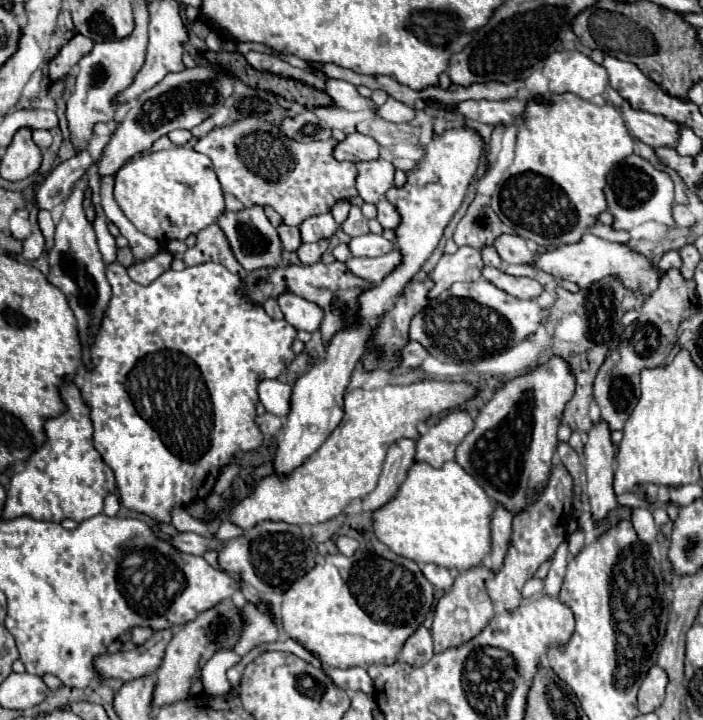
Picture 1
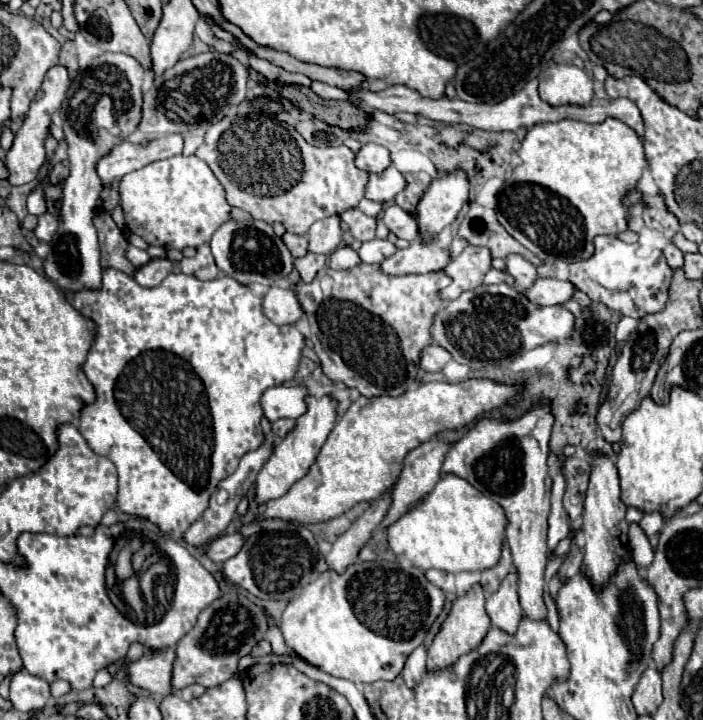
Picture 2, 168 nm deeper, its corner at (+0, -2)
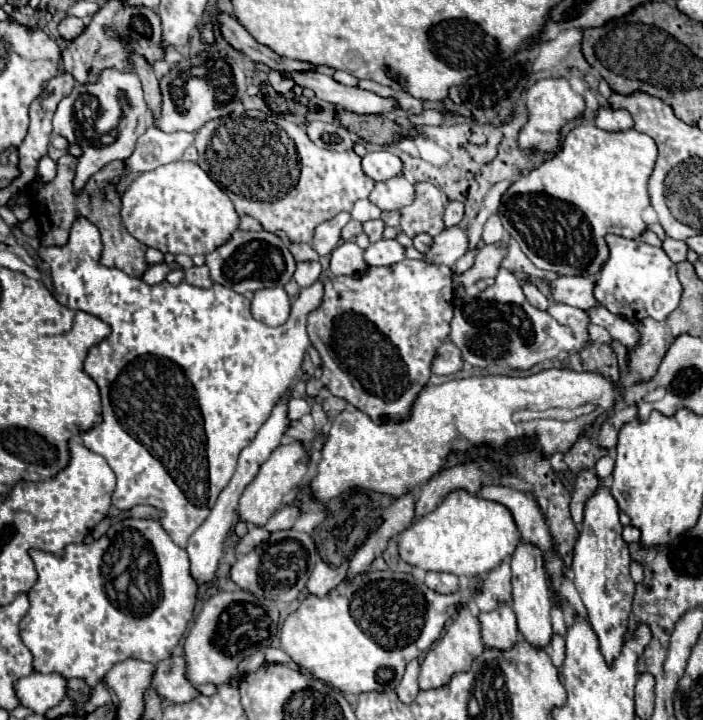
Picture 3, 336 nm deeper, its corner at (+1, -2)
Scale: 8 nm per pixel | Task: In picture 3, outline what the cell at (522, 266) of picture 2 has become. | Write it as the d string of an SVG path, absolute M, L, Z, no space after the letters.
M521 280L521 284L523 284L523 292L525 292L525 296L527 296L527 300L535 306L535 308L539 308L539 310L547 310L549 308L549 300L539 292L539 288L531 282L531 280Z

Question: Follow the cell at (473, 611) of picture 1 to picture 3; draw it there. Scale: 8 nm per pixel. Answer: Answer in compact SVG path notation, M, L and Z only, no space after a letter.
M463 606L455 620L449 624L445 636L433 644L433 648L427 652L423 664L421 664L421 674L419 674L419 688L423 690L429 690L429 688L439 688L439 686L445 686L449 682L449 678L457 672L463 672L463 670L469 670L471 662L483 652L485 644L483 644L483 638L481 638L481 628L479 628L479 618L471 614L471 610L467 606Z

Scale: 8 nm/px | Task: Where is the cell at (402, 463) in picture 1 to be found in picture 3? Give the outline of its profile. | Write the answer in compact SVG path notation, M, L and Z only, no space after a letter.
M319 560L315 570L311 572L311 578L307 582L307 590L315 596L325 596L339 582L343 582L347 578L347 568L349 568L349 560L347 560L347 564L341 564L339 568L331 568L329 564L323 564L323 560Z

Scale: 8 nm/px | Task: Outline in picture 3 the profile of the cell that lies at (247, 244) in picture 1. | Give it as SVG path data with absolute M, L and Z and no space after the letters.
M235 230L231 238L207 254L207 266L211 272L211 280L223 284L239 294L257 292L261 288L285 286L295 272L295 260L289 248L281 242L279 236L259 230L259 232L243 232Z

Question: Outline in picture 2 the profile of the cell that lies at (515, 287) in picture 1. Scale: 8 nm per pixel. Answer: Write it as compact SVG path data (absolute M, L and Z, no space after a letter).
M538 278L536 284L524 292L528 300L540 306L552 306L552 304L564 304L572 300L576 292L576 286L568 280L556 280L556 278Z

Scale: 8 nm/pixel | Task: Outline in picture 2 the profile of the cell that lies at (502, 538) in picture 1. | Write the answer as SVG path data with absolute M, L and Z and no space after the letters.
M504 544L500 562L498 562L494 568L490 568L490 570L484 570L484 572L482 572L480 586L482 586L482 590L484 590L484 596L494 594L494 592L498 590L500 582L502 582L510 572L512 572L512 554L510 554L508 544Z

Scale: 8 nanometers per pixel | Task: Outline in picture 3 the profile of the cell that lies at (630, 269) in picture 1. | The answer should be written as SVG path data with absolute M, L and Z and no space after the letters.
M615 234L605 236L605 242L609 248L609 258L603 262L603 268L595 278L593 294L597 302L629 322L637 322L647 316L665 320L681 300L681 284L671 258L661 248L637 240L627 240Z

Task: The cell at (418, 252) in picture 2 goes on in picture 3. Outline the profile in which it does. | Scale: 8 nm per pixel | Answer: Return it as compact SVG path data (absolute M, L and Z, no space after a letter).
M445 228L439 236L433 238L429 252L423 254L427 264L445 264L453 266L467 252L467 232L463 228Z

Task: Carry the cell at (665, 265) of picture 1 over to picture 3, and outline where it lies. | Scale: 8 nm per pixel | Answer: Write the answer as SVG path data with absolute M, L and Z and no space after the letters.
M665 238L663 240L663 250L665 254L677 264L683 262L687 256L687 244L683 240L675 240L675 238Z

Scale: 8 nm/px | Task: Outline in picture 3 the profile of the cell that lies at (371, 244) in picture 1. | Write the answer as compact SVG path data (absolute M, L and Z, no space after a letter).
M379 240L365 250L365 262L369 266L389 266L405 258L403 246L397 240Z

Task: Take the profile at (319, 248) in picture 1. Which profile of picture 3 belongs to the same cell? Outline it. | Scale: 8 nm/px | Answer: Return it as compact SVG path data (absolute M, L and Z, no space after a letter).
M297 262L295 280L301 288L315 284L319 280L319 276L321 276L321 264L319 262Z

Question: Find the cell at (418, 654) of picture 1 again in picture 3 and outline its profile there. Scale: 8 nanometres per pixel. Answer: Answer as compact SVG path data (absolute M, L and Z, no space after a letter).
M411 660L407 664L407 670L405 670L401 684L397 686L397 696L405 704L411 704L419 694L419 682L417 682L419 680L419 668L421 668L419 660Z

